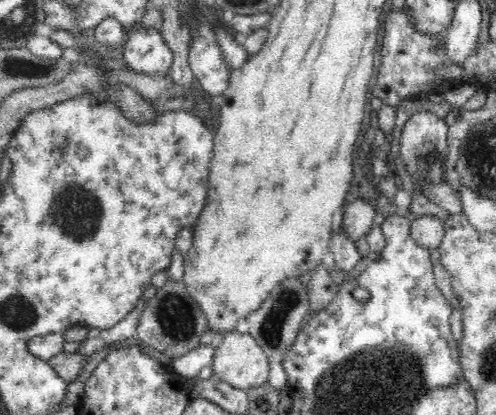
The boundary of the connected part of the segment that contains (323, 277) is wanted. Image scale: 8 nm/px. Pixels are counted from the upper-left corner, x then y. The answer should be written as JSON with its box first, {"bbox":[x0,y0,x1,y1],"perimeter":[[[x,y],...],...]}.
{"bbox":[308,263,339,312],"perimeter":[[[320,263],[313,271],[308,281],[308,299],[310,299],[310,311],[316,312],[326,308],[334,295],[338,293],[339,286],[332,282],[329,270]]]}

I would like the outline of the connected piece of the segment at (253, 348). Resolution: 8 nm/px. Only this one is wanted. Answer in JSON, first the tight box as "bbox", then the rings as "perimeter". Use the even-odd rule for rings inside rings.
{"bbox":[212,331,269,391],"perimeter":[[[230,331],[216,348],[212,372],[221,381],[247,391],[269,380],[269,356],[250,333]]]}

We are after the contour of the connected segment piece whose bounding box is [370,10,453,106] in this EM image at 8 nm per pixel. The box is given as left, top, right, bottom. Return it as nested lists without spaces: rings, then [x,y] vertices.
[[[403,10],[391,12],[386,18],[386,32],[382,38],[382,64],[376,76],[374,86],[370,88],[373,96],[380,98],[382,104],[398,106],[410,96],[426,92],[430,80],[437,84],[435,69],[444,64],[452,65],[447,56],[447,40],[445,36],[429,36],[415,28],[415,19]]]

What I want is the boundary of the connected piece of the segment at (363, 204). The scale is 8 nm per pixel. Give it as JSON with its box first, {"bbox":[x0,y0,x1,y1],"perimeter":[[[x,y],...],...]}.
{"bbox":[340,199,376,241],"perimeter":[[[356,199],[344,206],[344,214],[340,227],[348,233],[352,241],[357,241],[372,228],[376,207],[364,199]]]}

